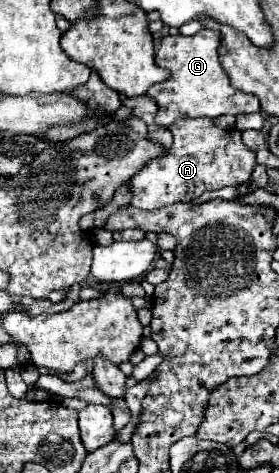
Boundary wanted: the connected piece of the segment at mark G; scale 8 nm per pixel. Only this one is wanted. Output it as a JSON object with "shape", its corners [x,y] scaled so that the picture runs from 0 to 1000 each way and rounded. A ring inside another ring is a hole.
{"shape":[[[724,59],[695,76],[595,76],[573,89],[573,101],[559,110],[559,135],[573,144],[595,144],[609,152],[609,165],[581,178],[545,182],[523,199],[566,220],[559,262],[609,266],[638,249],[774,249],[796,241],[853,245],[867,237],[939,237],[925,207],[903,199],[839,190],[824,178],[817,156],[796,148],[781,127],[781,89],[789,72],[781,63]]]}

